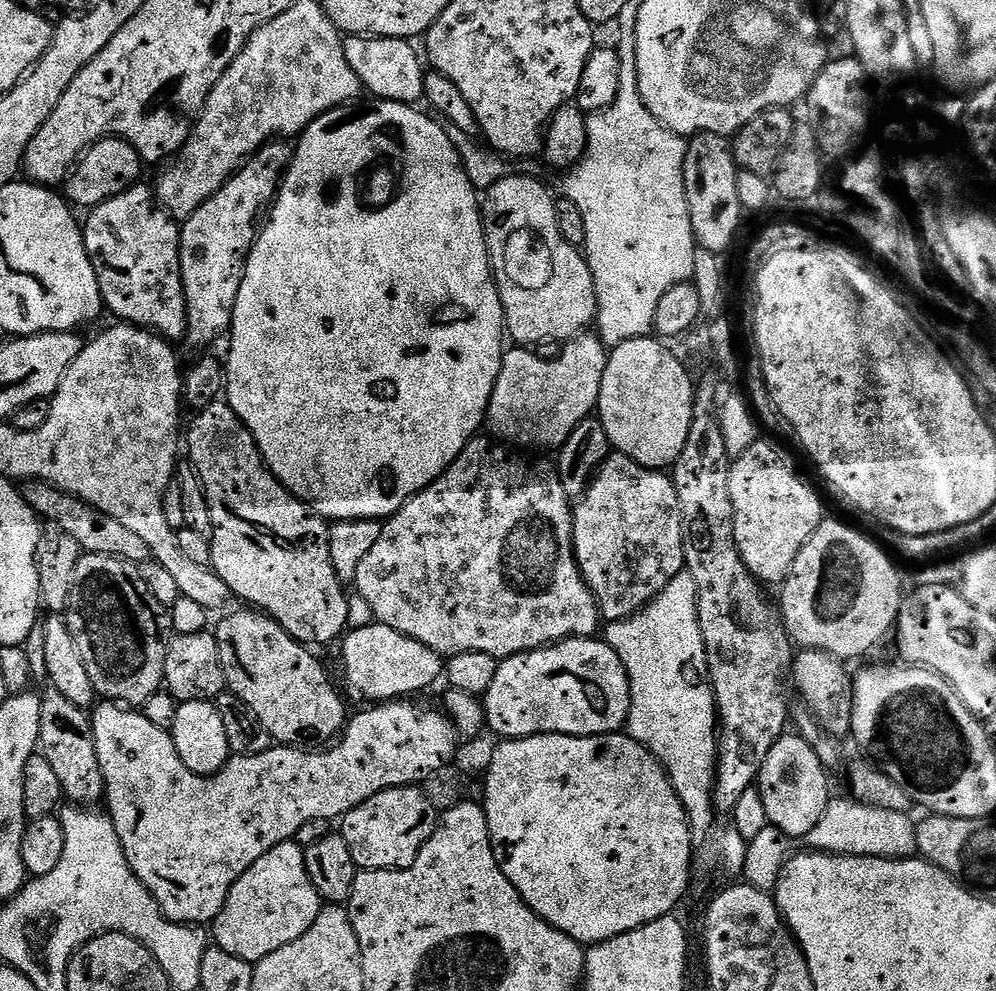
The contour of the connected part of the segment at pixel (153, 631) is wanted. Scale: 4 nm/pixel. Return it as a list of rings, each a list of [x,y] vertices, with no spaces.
[[[93,552],[81,555],[74,570],[74,586],[70,590],[66,619],[70,634],[74,634],[74,642],[78,642],[78,651],[86,662],[90,682],[96,687],[97,697],[124,706],[142,706],[150,694],[161,691],[169,641],[164,631],[167,633],[170,628],[170,612],[160,605],[154,594],[150,594],[150,586],[142,582],[137,565],[118,556]]]

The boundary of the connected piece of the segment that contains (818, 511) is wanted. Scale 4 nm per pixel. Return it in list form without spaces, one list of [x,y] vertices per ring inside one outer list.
[[[764,438],[757,439],[750,450],[731,461],[728,469],[730,474],[730,502],[734,510],[734,538],[736,549],[752,577],[761,585],[783,585],[794,566],[794,558],[806,546],[806,542],[814,534],[818,525],[826,519],[824,504],[820,496],[800,477],[796,464],[776,444],[767,444]]]

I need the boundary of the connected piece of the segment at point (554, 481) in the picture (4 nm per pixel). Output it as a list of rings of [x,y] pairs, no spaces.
[[[473,438],[462,450],[462,454],[458,454],[456,461],[433,484],[414,494],[414,498],[410,498],[396,513],[383,521],[384,529],[382,534],[378,534],[378,542],[374,542],[370,554],[366,554],[366,558],[362,558],[362,566],[358,566],[355,591],[366,598],[366,602],[370,602],[370,610],[374,610],[379,623],[422,642],[422,646],[430,646],[430,650],[434,650],[442,658],[481,652],[490,654],[499,662],[519,652],[533,652],[536,648],[543,648],[545,644],[557,644],[559,640],[570,640],[573,636],[595,637],[601,631],[602,617],[594,594],[588,588],[588,583],[580,577],[580,567],[576,564],[572,545],[573,505],[562,490],[555,463],[551,459],[527,460],[524,457],[527,455],[509,450],[495,439],[480,439]]]

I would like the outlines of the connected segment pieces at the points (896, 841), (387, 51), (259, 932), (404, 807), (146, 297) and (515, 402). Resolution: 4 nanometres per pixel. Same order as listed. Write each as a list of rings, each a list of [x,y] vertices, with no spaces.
[[[851,798],[829,799],[822,821],[823,851],[833,856],[881,856],[887,860],[915,857],[916,824],[908,819],[909,813],[866,806]]]
[[[348,36],[344,40],[344,57],[346,62],[350,62],[350,70],[358,74],[361,85],[367,91],[369,88],[375,99],[415,105],[424,100],[426,68],[422,63],[421,53],[419,56],[411,48],[412,46],[407,40],[395,40],[381,36]]]
[[[291,839],[262,854],[262,858],[234,882],[210,932],[215,947],[254,966],[266,958],[266,954],[274,954],[274,950],[282,950],[282,946],[294,942],[294,938],[302,938],[302,934],[314,926],[321,907],[318,890],[314,890],[314,882],[310,882],[310,874],[306,874],[304,848]]]
[[[419,787],[391,788],[382,790],[382,794],[374,794],[374,798],[366,798],[362,806],[350,810],[338,824],[339,835],[346,838],[346,846],[350,846],[350,855],[354,857],[357,869],[370,872],[394,872],[398,868],[414,866],[424,843],[432,837],[438,819],[437,809],[425,798]]]
[[[138,183],[91,209],[87,213],[88,221],[85,219],[82,224],[84,245],[98,278],[98,290],[104,299],[105,309],[109,313],[112,311],[117,321],[132,324],[135,328],[146,328],[169,342],[180,342],[186,330],[186,294],[180,265],[181,225],[146,184]]]
[[[581,334],[567,341],[554,360],[538,358],[535,351],[520,346],[513,349],[504,353],[502,370],[488,407],[487,431],[492,431],[489,433],[497,441],[520,450],[558,450],[570,438],[574,426],[597,411],[609,349],[596,334]]]

